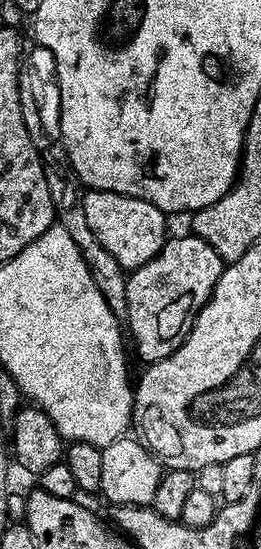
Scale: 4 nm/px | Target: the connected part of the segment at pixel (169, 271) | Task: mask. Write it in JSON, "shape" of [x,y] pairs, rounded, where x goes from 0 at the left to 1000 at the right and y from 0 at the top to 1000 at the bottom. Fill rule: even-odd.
{"shape":[[[747,430],[720,434],[648,432],[628,448],[544,488],[502,494],[490,499],[490,523],[483,525],[483,546],[490,548],[490,577],[483,601],[506,607],[506,623],[521,628],[521,645],[552,658],[552,663],[617,659],[636,648],[663,645],[705,625],[713,612],[736,603],[736,592],[785,554],[812,545],[812,526],[835,517],[866,483],[854,470],[789,444],[789,437]]]}

